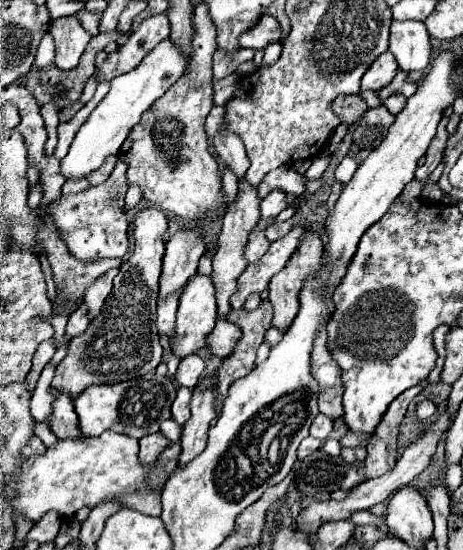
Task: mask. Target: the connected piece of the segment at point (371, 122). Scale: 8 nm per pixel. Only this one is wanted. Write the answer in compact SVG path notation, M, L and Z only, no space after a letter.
M385 106L367 108L367 112L361 116L355 128L353 142L359 146L359 150L371 152L383 142L393 122L395 122L395 116L391 116Z

